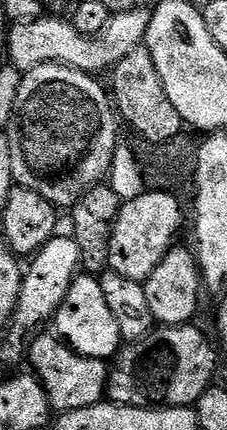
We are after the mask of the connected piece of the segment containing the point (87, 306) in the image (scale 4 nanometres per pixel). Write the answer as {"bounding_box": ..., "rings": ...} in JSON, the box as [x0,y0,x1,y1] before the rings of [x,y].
{"bounding_box":[52,274,124,361],"rings":[[[79,274],[74,277],[74,281],[68,286],[68,294],[64,294],[64,302],[54,314],[52,327],[55,328],[53,331],[58,339],[64,341],[73,352],[93,360],[113,361],[124,344],[120,326],[116,326],[116,317],[108,307],[104,290],[100,290],[98,276],[94,274]]]}

